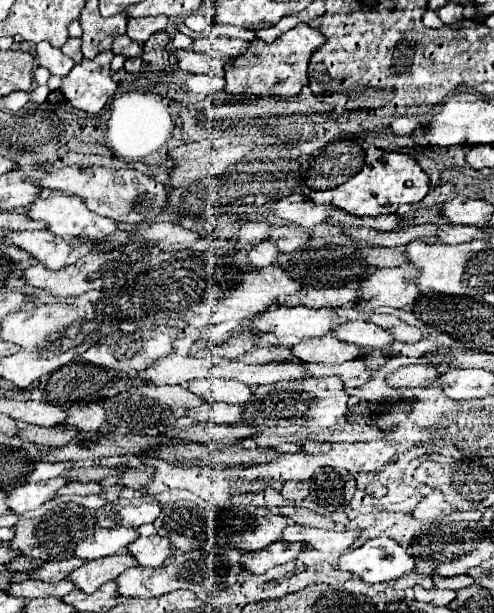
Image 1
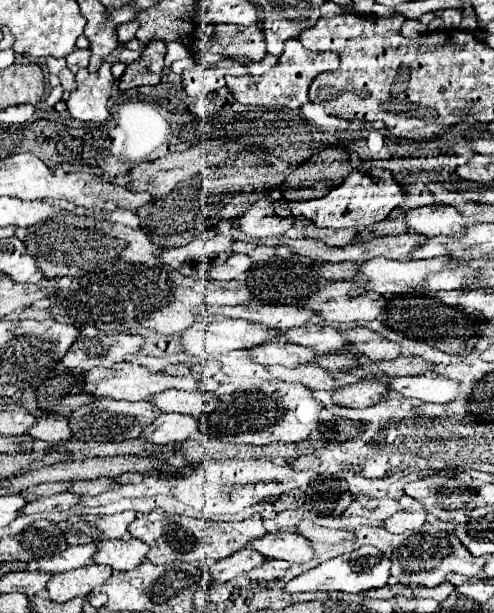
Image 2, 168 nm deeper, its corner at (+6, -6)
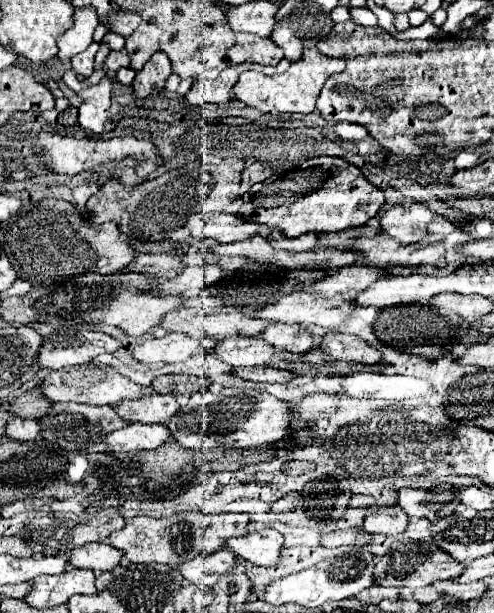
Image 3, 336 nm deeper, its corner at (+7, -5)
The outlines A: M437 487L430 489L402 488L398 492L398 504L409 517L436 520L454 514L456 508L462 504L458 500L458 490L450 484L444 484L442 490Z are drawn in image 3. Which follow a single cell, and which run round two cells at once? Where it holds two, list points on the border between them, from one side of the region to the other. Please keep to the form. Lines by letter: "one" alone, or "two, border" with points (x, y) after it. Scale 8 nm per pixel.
A: one

